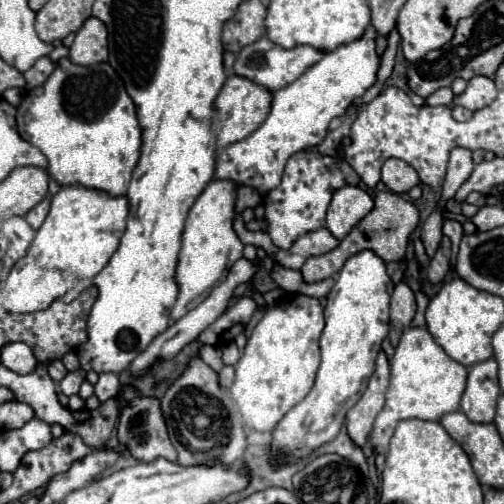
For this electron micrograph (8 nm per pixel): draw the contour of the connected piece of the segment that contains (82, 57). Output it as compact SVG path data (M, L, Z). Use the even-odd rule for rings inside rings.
M90 17L76 33L76 39L70 47L70 61L74 61L74 65L94 65L106 59L108 59L106 27L100 19Z

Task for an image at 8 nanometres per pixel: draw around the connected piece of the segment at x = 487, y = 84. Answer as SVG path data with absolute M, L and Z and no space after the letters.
M478 75L468 81L468 87L464 93L454 95L452 105L462 105L470 111L478 111L490 105L490 101L494 101L494 81L490 77Z

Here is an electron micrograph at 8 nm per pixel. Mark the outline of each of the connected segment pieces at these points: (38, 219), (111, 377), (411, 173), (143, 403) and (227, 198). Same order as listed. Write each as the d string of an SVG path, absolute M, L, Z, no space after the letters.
M44 197L38 205L34 205L34 207L26 213L24 219L26 219L34 229L38 229L38 227L42 225L42 221L46 219L48 211L50 211L50 197Z
M100 373L100 379L94 385L94 395L100 401L108 401L118 395L118 389L120 389L120 381L116 373Z
M388 159L382 167L382 181L394 193L406 193L414 185L420 185L420 177L412 165L402 159Z
M128 387L124 391L124 397L130 405L120 415L120 423L118 423L120 445L124 445L138 461L156 461L158 457L168 459L168 461L176 461L178 455L168 439L166 423L164 423L162 411L160 411L160 401L154 397L140 397L132 387Z
M210 181L208 187L202 191L202 195L192 205L186 227L182 233L182 247L178 253L178 265L176 265L176 285L180 289L178 301L172 309L172 319L180 319L186 315L188 305L200 297L204 291L212 289L222 273L228 267L228 255L232 245L238 241L232 219L234 219L234 203L236 203L236 185L232 181Z

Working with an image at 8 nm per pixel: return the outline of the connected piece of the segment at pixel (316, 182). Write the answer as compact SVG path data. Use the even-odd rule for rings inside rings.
M296 153L286 163L286 171L282 183L272 189L266 199L266 231L272 237L274 245L280 249L290 249L290 245L304 233L316 231L326 223L326 209L334 191L346 185L358 185L360 177L346 161L338 161L336 157L324 157L320 153Z

